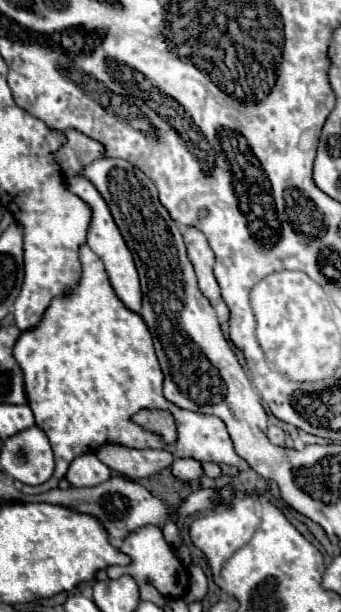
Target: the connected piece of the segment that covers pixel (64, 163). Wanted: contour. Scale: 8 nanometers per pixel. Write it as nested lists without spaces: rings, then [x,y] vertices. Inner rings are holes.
[[[67,130],[65,144],[59,148],[59,152],[53,154],[53,158],[59,164],[61,174],[65,178],[77,174],[85,164],[89,164],[101,156],[103,156],[103,146],[77,130]]]

